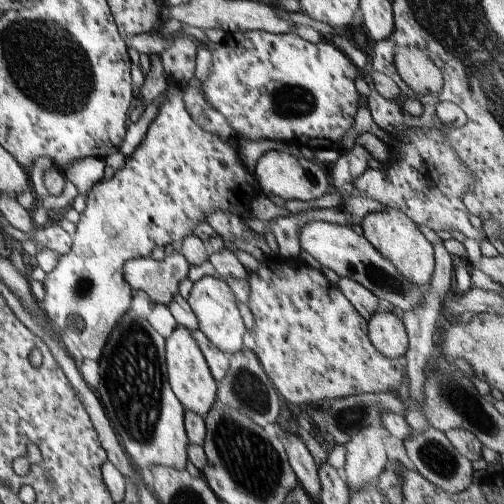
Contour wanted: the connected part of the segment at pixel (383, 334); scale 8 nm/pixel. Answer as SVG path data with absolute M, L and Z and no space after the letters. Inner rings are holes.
M376 311L367 321L374 348L386 358L404 358L409 344L402 320L390 311Z

